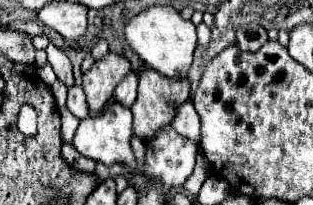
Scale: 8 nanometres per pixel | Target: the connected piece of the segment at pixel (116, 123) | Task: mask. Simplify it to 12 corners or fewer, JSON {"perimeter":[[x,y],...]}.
{"perimeter":[[108,103],[86,117],[72,145],[104,165],[134,167],[132,111]]}

